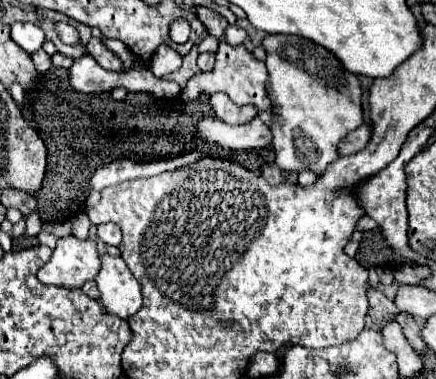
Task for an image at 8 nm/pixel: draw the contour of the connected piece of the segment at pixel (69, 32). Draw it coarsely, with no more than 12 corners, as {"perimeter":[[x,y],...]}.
{"perimeter":[[57,22],[59,38],[69,46],[81,44],[79,32],[65,22]]}

